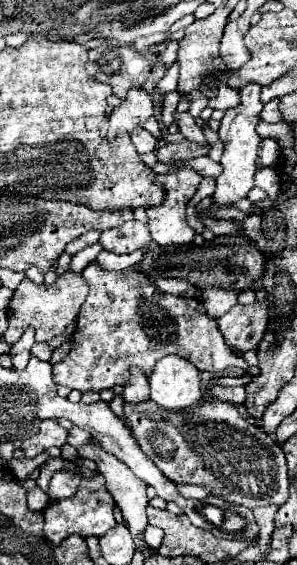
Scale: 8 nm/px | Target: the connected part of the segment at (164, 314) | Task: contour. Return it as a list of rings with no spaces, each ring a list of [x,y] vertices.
[[[91,262],[81,276],[89,284],[89,294],[77,316],[73,350],[65,360],[53,364],[55,384],[79,392],[99,392],[125,384],[131,376],[131,368],[141,368],[143,374],[149,376],[155,362],[169,354],[179,354],[191,360],[197,370],[215,374],[227,368],[247,366],[243,358],[231,352],[217,322],[207,316],[203,304],[197,304],[195,298],[159,292],[149,280],[149,274],[137,270],[137,266],[121,272],[107,272],[97,262]]]

